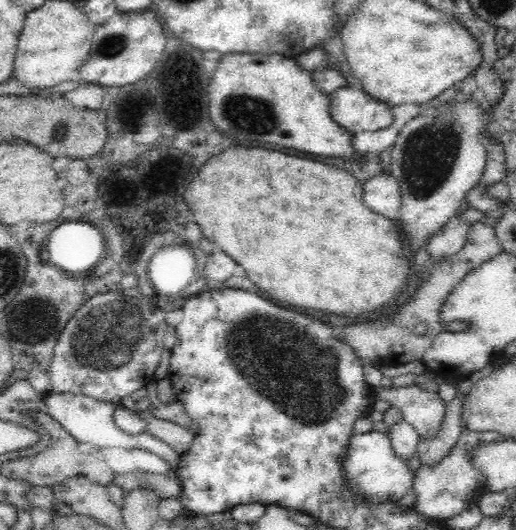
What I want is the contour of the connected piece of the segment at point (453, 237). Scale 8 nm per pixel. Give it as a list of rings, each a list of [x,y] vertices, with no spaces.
[[[459,214],[450,217],[449,222],[443,224],[426,244],[430,258],[447,258],[457,254],[466,243],[470,224]]]

